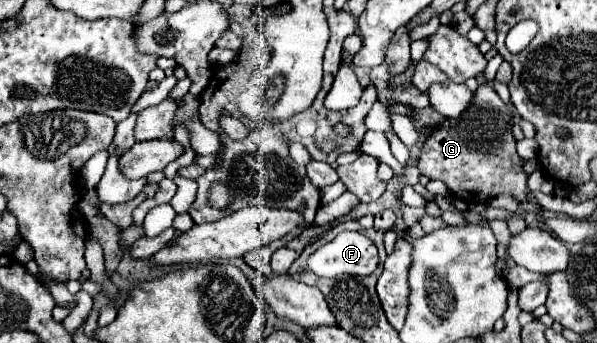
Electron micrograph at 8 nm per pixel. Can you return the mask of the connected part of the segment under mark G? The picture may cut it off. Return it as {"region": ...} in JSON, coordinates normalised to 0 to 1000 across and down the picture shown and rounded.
{"region":[[[804,248],[794,265],[787,318],[764,353],[747,347],[710,417],[700,464],[704,504],[720,522],[744,528],[754,563],[784,598],[817,592],[841,563],[878,580],[881,510],[874,493],[874,464],[864,446],[858,359],[858,324],[841,300],[827,254]]]}

